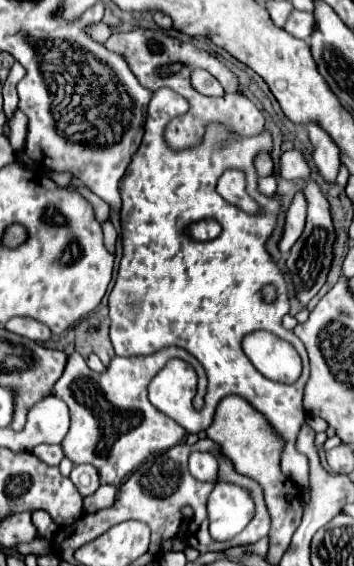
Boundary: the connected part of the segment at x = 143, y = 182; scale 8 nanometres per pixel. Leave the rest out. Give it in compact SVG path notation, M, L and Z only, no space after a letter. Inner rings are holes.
M159 89L153 93L153 99L149 103L149 111L147 111L147 121L145 121L145 135L141 141L141 147L137 149L137 153L133 155L127 175L123 177L121 183L121 243L123 243L123 259L119 265L119 273L117 273L117 281L115 287L109 295L109 319L111 319L111 343L115 347L115 353L119 357L137 357L137 355L151 355L167 345L177 345L187 349L189 353L193 353L201 365L205 365L207 371L207 395L205 395L205 405L203 409L195 410L193 407L183 409L179 407L179 411L173 413L164 413L168 417L175 419L187 433L198 434L205 431L211 421L213 421L213 413L217 403L227 397L227 395L239 395L243 397L255 411L261 411L261 415L265 415L265 419L269 421L269 425L273 425L273 431L283 439L283 455L281 455L281 471L295 481L299 487L307 489L309 481L309 465L305 461L305 455L297 453L295 449L295 437L297 437L297 429L305 423L305 409L303 409L303 393L305 393L305 383L309 379L309 359L307 359L307 351L303 347L303 343L299 341L299 337L293 331L287 331L281 323L283 315L289 313L289 289L287 289L287 281L285 275L281 271L281 267L275 263L275 259L271 257L271 253L265 247L265 241L271 237L275 225L277 225L277 217L279 217L279 209L283 205L281 195L273 195L273 197L265 197L259 193L257 189L257 171L255 171L255 157L265 151L271 153L273 149L273 137L269 131L263 131L255 137L245 137L239 141L229 141L227 129L224 125L212 123L207 126L205 136L208 138L219 138L219 145L215 139L207 139L205 143L201 143L197 149L187 149L187 151L173 151L167 147L167 143L163 141L163 127L177 115L183 115L189 111L189 103L185 97L181 97L179 93L173 93L171 89ZM225 169L243 169L247 175L247 193L265 209L265 215L245 215L245 211L241 211L239 207L231 205L229 201L225 201L219 193L217 193L217 181L219 175ZM199 219L217 219L219 223L223 223L223 233L207 243L197 243L189 237L185 237L185 227L193 221ZM273 283L277 285L277 301L275 303L265 303L261 299L261 289L263 285ZM257 329L267 329L275 335L279 335L281 339L289 341L291 345L295 345L295 349L299 351L301 359L303 359L303 375L301 379L297 379L293 385L285 385L285 383L277 383L271 379L265 379L255 367L253 363L247 359L247 355L241 349L241 341L245 335L257 331Z

